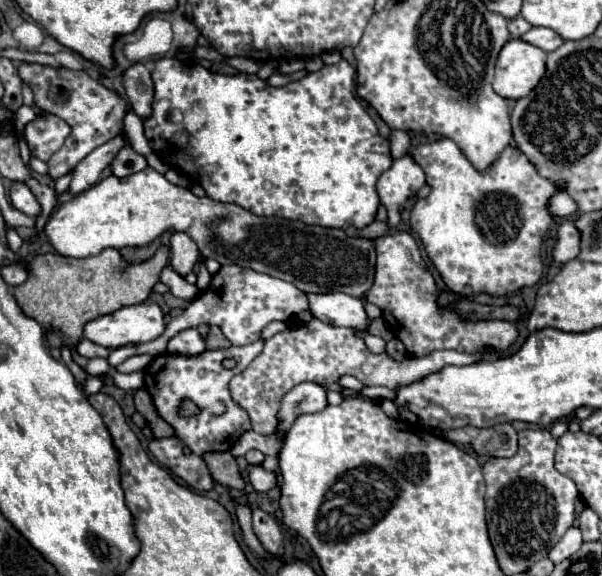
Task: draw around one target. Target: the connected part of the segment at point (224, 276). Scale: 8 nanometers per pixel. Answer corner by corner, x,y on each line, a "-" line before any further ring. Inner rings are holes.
221,266
221,270
211,278
209,288
203,294
199,294
197,300
193,300
181,316
177,316
169,322
169,328
165,328
163,336
159,336
157,340
151,340
147,344
115,348
115,350
111,350
107,360
111,366
117,366
133,354
151,354
151,356
163,354
167,350
167,340
173,334
177,334
185,328
197,328
199,324
217,324
223,330
223,334
231,340
231,344
245,346
245,344
255,342
269,322
273,322
273,320
285,322
303,310
307,310
307,294
301,292
299,288
295,288
293,284
273,278
269,274
249,270
249,268

